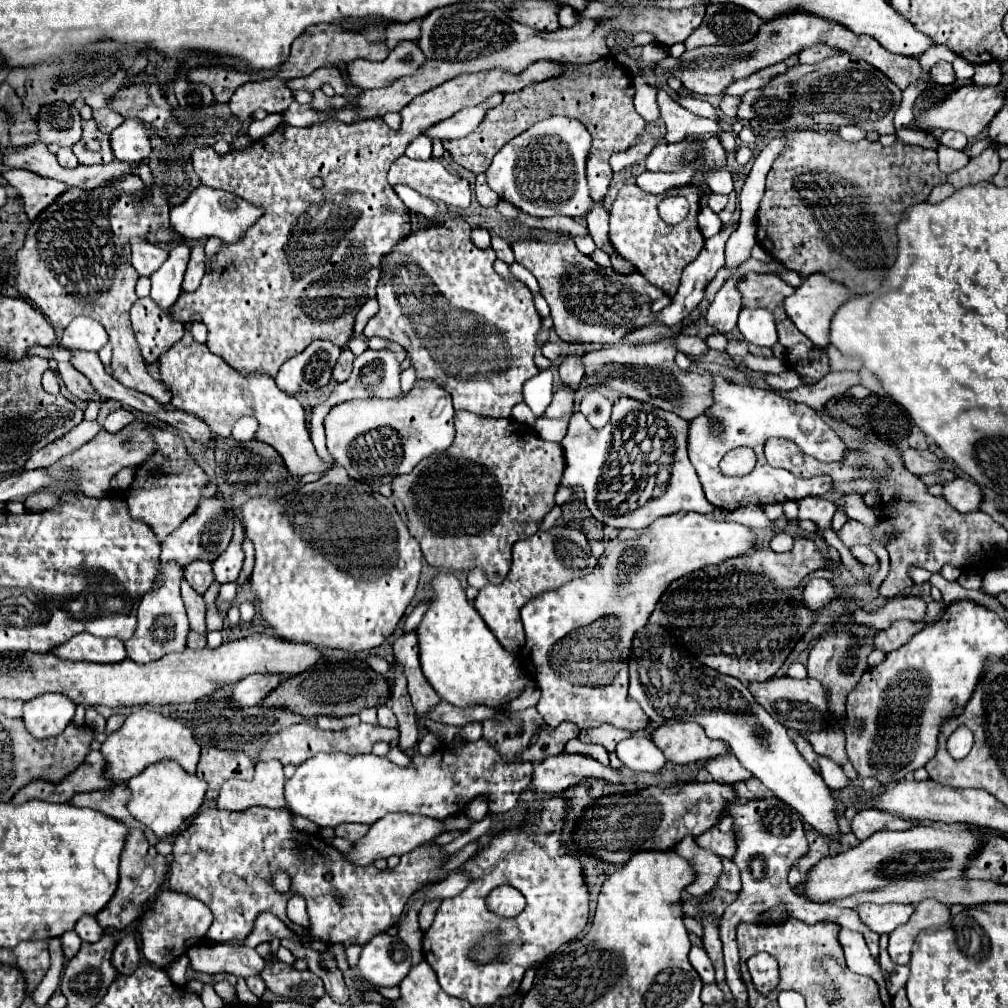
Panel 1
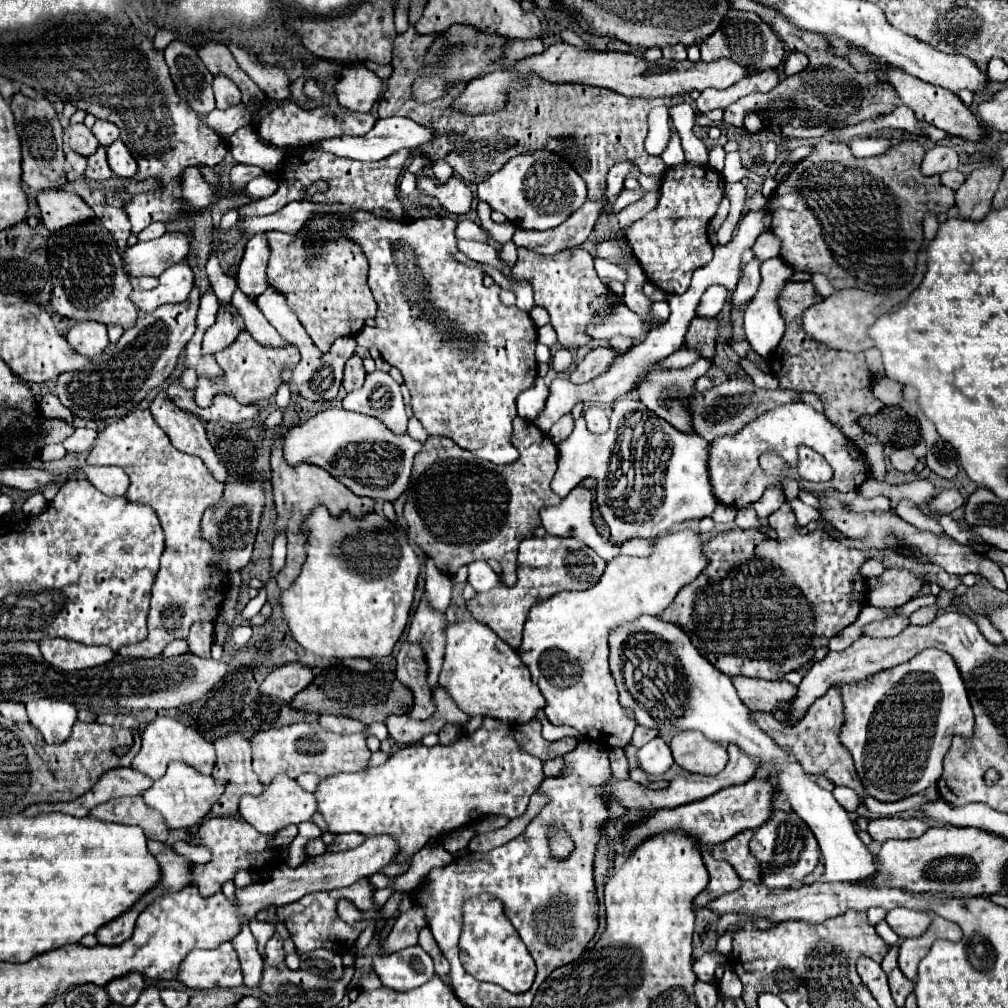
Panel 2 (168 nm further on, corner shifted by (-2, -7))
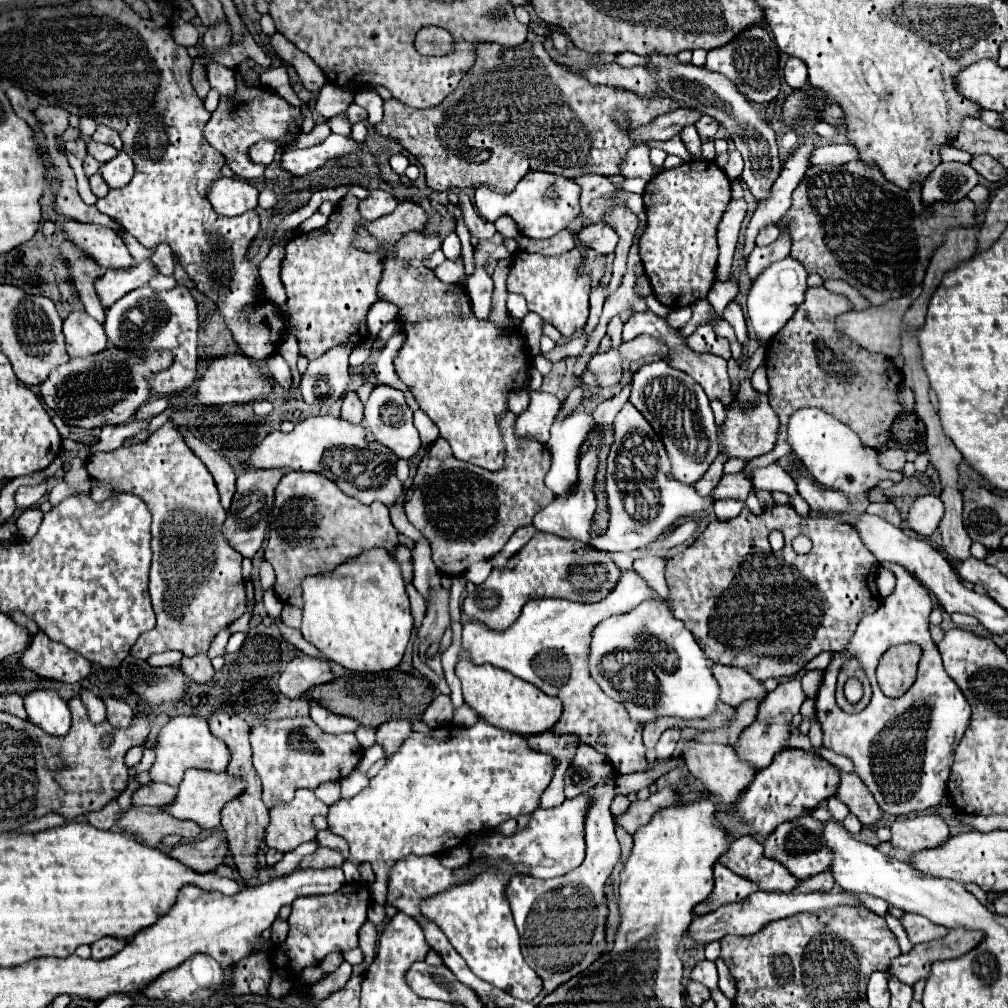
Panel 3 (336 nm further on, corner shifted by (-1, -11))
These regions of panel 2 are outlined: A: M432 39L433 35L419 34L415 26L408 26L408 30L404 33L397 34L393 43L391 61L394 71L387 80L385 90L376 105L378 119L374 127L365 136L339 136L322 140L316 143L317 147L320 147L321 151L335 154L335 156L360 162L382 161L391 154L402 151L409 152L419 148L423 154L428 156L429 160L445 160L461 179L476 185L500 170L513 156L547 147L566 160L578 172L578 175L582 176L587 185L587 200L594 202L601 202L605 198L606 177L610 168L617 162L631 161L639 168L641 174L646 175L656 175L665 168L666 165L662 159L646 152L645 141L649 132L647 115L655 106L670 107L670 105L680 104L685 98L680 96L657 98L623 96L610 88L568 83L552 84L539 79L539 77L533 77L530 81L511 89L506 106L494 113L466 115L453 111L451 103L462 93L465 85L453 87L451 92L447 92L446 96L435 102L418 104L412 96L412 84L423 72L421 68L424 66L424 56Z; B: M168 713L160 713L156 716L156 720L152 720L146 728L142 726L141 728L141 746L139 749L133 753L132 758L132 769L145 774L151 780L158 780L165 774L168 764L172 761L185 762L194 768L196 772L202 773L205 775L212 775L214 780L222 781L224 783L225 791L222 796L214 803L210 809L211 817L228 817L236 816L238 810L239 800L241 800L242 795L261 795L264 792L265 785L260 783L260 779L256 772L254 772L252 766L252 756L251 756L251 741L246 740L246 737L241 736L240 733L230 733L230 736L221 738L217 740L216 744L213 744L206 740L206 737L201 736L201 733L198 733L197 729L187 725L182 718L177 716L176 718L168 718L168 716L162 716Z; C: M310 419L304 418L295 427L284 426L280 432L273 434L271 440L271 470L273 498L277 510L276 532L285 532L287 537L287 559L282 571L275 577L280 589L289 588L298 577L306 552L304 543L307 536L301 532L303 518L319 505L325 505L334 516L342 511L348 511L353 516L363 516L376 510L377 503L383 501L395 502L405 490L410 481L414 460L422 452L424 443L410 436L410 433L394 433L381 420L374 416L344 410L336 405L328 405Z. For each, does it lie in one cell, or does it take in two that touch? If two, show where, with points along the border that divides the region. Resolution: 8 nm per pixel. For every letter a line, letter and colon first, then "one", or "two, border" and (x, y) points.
A: two, border (378, 118), (400, 115), (429, 126), (435, 132), (435, 136), (419, 147)
B: two, border (216, 744), (216, 758), (211, 774)
C: two, border (289, 428), (282, 441), (283, 456), (288, 463), (315, 463), (353, 493), (377, 502)

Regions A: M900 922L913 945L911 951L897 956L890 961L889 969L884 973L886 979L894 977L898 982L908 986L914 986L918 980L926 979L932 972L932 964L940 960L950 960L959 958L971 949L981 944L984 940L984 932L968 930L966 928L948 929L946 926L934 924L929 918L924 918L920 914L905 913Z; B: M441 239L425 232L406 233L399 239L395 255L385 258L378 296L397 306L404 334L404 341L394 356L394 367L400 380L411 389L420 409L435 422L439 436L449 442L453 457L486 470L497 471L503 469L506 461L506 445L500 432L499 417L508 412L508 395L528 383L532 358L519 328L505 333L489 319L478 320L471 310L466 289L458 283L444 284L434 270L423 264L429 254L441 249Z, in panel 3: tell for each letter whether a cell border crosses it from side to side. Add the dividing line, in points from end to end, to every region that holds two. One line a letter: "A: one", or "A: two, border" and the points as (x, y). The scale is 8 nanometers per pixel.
A: two, border (949, 929), (942, 937), (914, 945)
B: one

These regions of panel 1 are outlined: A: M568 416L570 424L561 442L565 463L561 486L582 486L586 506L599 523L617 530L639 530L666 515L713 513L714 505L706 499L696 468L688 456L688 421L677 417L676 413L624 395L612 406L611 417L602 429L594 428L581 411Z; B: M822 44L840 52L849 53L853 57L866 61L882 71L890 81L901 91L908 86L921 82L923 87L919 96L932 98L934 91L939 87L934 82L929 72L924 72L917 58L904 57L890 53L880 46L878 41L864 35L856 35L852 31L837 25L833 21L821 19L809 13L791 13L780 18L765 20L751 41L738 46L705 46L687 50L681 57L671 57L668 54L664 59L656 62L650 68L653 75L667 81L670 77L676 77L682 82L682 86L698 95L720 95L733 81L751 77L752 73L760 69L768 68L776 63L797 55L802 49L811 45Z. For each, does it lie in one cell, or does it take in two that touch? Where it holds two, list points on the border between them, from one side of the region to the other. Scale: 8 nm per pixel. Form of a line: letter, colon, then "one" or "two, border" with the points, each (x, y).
A: one
B: one

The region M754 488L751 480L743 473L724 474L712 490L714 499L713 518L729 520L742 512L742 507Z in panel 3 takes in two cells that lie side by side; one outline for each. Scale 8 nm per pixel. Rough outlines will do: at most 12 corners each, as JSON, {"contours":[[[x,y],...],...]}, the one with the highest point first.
{"contours":[[[724,474],[712,490],[714,501],[744,504],[753,484],[745,474]],[[740,500],[714,501],[713,518],[729,520],[742,512]]]}

